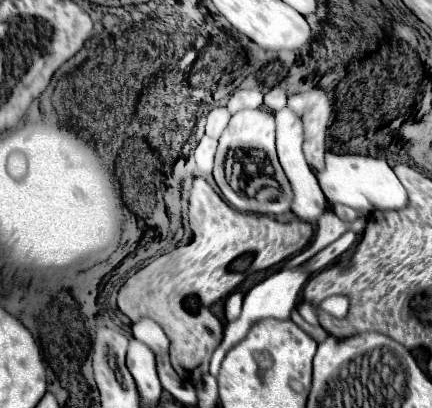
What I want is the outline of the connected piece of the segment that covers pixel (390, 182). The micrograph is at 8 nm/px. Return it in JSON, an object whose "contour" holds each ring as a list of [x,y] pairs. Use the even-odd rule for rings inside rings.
{"contour":[[[326,153],[324,171],[318,173],[318,181],[330,205],[344,203],[354,209],[402,209],[408,205],[408,193],[386,159],[356,155],[356,153]]]}

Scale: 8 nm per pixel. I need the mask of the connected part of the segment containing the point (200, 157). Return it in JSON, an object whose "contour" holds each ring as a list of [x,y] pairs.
{"contour":[[[202,137],[202,141],[196,145],[194,149],[194,155],[196,155],[196,163],[198,163],[198,169],[206,175],[212,173],[212,165],[214,165],[214,153],[216,153],[216,139],[214,137]]]}

